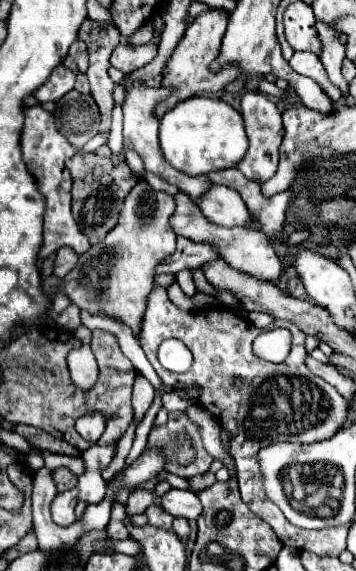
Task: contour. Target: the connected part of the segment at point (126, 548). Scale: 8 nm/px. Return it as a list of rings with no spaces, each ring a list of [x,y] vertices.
[[[130,537],[130,539],[126,539],[126,541],[118,541],[118,543],[114,545],[114,549],[120,551],[120,553],[126,553],[126,555],[138,555],[140,543]]]

